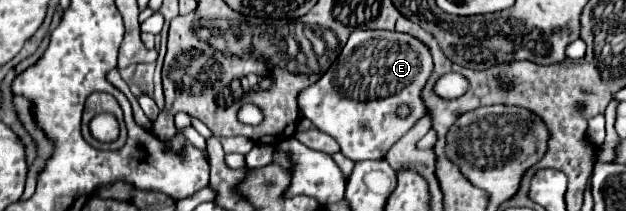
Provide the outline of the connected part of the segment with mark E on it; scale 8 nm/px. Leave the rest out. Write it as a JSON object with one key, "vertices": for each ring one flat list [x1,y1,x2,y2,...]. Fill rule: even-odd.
{"vertices":[[354,30,342,48,336,62,328,68,328,72,314,82,310,88,298,94,298,108,304,118,308,118,314,128,332,136,340,152,350,158,352,162,362,160,382,160,390,146,406,134,424,116,424,106,420,100,420,90,424,88,428,76,432,74,432,56,422,42,412,38,410,34,400,32,386,32,386,30],[408,106,408,116,400,116,398,108]]}

